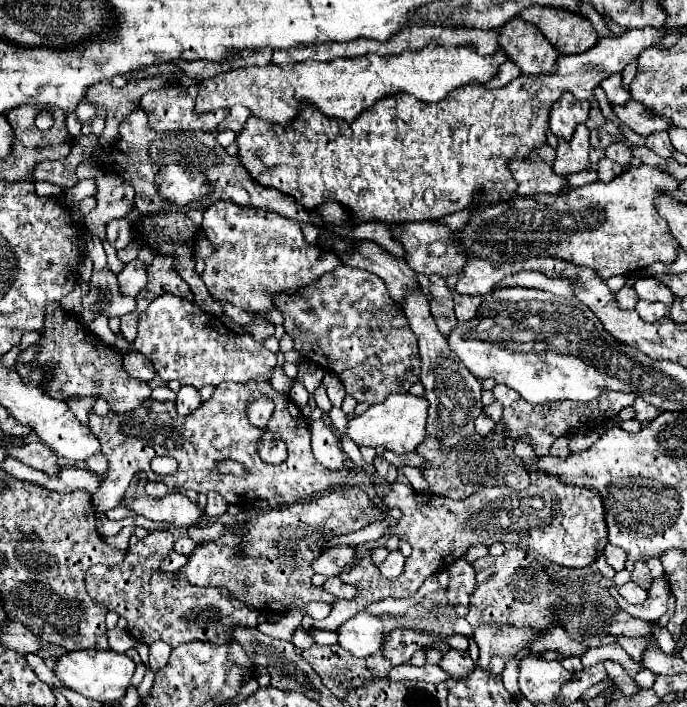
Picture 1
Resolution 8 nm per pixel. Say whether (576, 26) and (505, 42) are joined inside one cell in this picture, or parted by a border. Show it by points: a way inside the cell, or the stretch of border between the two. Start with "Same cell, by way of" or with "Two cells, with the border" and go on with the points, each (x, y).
Two cells, with the border (518, 16), (526, 23), (533, 23), (538, 27), (542, 35), (558, 51), (559, 55)

